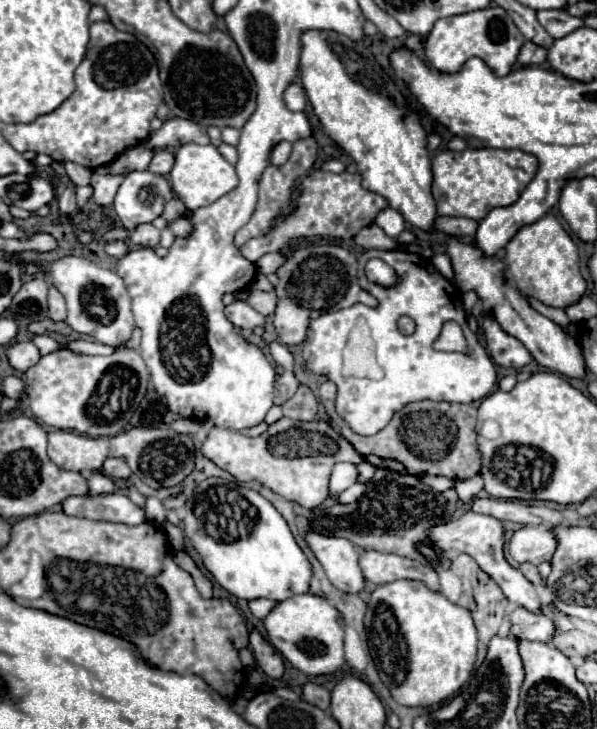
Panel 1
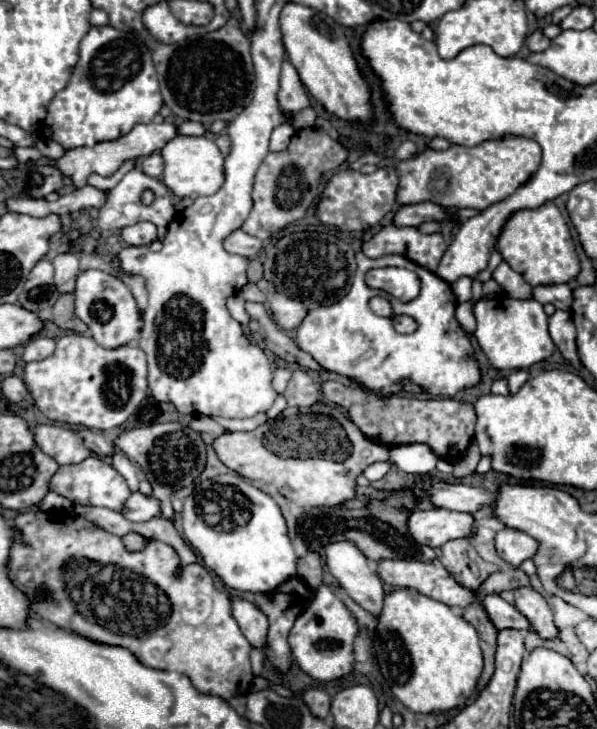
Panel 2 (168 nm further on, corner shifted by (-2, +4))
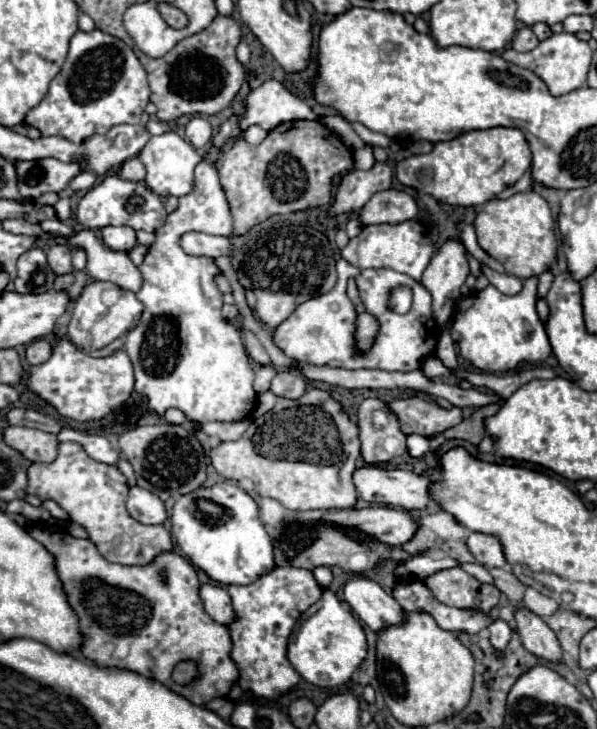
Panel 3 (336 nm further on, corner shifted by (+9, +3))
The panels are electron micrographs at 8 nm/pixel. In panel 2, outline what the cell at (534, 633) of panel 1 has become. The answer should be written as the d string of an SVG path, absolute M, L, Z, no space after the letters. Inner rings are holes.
M488 595L482 603L484 603L484 607L486 607L486 611L498 631L500 629L520 629L520 631L532 629L530 621L514 605L506 603L498 595Z

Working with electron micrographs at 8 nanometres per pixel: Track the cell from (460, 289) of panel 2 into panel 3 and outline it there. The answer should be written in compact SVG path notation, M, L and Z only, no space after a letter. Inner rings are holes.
M537 276L525 278L523 290L513 296L501 294L495 286L487 286L459 300L449 332L467 362L491 374L505 374L523 362L541 362L551 354L545 326L535 310L537 282Z

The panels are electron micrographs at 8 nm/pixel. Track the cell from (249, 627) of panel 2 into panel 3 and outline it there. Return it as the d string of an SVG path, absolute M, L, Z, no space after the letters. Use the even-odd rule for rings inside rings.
M199 584L199 596L205 612L219 624L229 624L233 620L233 608L229 604L229 594L221 586Z

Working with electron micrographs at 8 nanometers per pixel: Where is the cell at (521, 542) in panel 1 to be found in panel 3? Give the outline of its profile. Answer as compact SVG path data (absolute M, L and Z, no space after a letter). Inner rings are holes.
M471 532L469 538L465 540L469 552L475 556L479 564L485 568L501 568L505 566L505 556L501 552L501 544L495 536L481 534L481 532Z

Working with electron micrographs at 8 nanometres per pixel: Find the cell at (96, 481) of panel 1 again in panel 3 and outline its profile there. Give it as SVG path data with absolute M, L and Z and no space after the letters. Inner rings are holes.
M61 442L57 458L49 464L33 462L27 476L27 494L57 502L69 514L71 522L77 522L87 530L89 540L97 546L105 560L123 566L145 566L153 562L157 554L171 550L171 534L165 530L165 526L145 526L129 516L125 508L129 486L119 468L93 460L87 456L81 444Z

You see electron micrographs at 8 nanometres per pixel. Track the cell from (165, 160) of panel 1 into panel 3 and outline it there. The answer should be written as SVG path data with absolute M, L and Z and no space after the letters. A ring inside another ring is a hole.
M129 158L123 162L119 176L129 182L143 182L145 180L145 166L139 162L139 158Z

